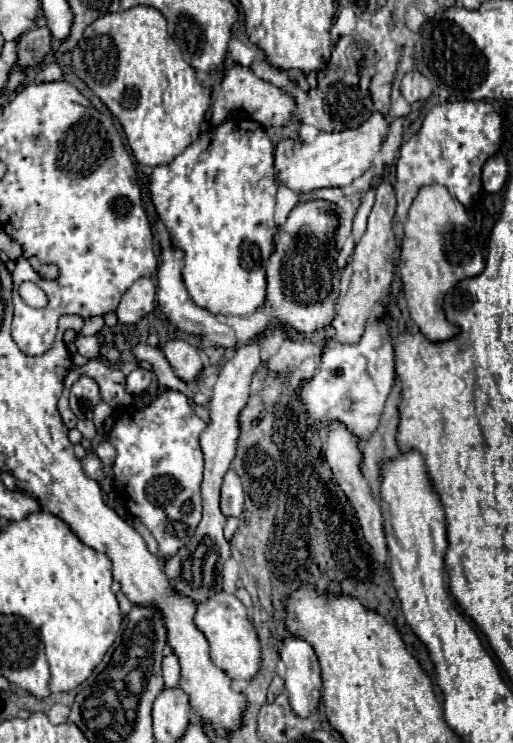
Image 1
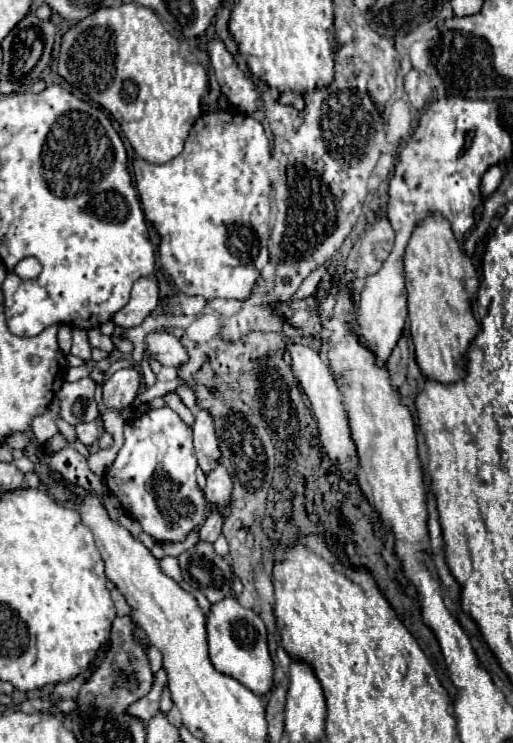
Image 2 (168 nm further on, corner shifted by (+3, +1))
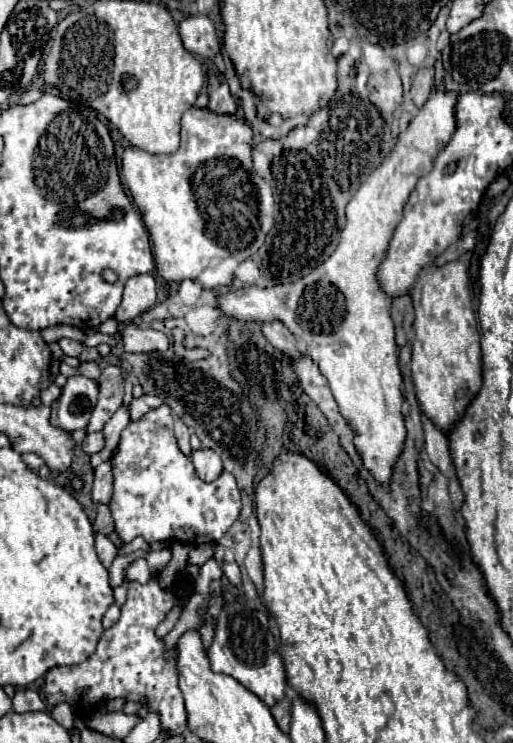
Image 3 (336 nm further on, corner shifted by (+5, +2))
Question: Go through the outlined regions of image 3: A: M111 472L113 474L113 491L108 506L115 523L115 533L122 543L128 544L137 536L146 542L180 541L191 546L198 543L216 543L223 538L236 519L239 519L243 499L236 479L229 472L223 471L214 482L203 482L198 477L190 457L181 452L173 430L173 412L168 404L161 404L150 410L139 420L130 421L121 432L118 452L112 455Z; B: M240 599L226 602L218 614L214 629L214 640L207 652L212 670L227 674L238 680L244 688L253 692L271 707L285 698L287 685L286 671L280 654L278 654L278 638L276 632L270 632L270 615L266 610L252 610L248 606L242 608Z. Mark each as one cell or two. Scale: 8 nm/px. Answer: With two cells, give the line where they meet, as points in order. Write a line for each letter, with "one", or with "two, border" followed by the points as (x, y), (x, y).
A: one
B: one

